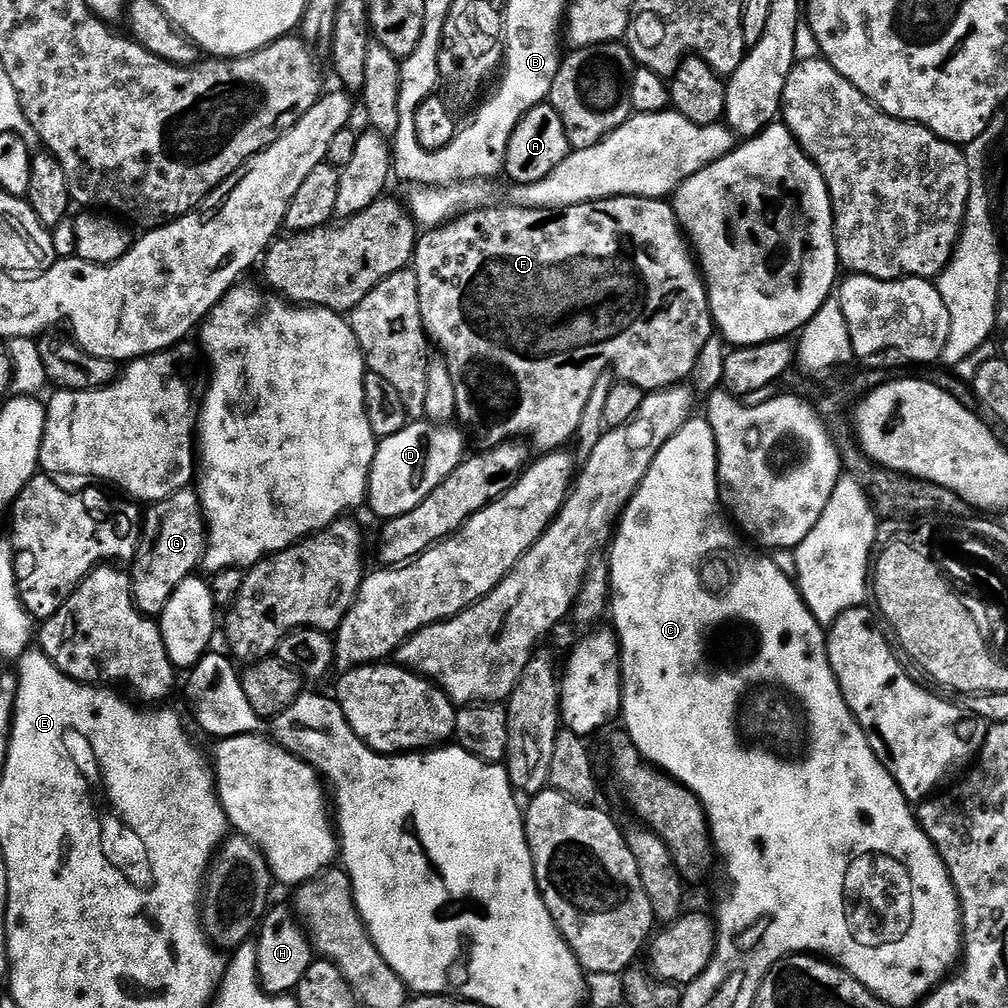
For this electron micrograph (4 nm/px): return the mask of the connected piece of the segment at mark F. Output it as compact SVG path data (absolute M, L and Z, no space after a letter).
M615 196L599 203L575 204L565 208L524 208L511 202L475 208L438 228L427 229L416 241L416 255L412 257L410 268L418 278L418 302L429 341L435 347L436 344L440 347L439 355L452 369L456 416L461 425L469 424L476 428L472 436L480 443L481 449L493 448L507 440L528 438L528 435L532 435L530 444L535 451L537 448L537 453L563 449L567 445L564 443L567 440L569 443L575 437L582 412L604 370L613 368L621 381L634 383L643 388L645 393L670 388L674 384L685 383L691 377L698 362L698 354L702 354L702 346L706 346L714 334L708 286L690 251L680 221L676 219L676 209L667 199Z

